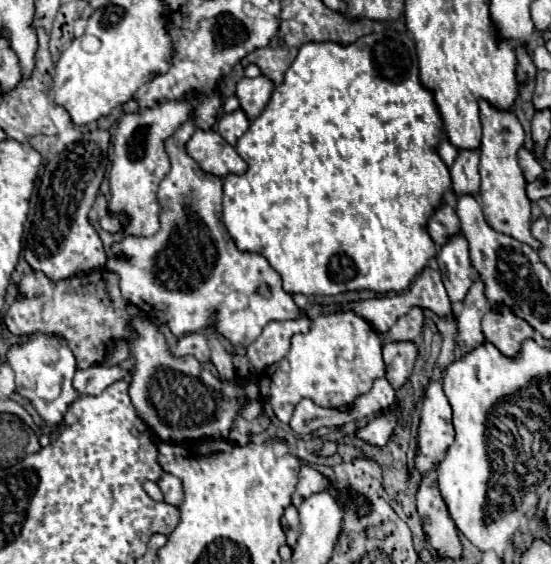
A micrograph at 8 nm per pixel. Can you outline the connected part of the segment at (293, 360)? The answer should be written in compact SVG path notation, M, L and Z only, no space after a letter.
M322 305L308 307L306 315L312 319L310 331L306 335L294 335L288 355L282 361L264 369L264 373L260 375L258 385L260 385L262 401L272 405L276 417L282 423L290 421L290 413L296 407L296 401L300 401L300 397L308 397L320 407L340 407L340 405L352 403L356 397L368 393L368 389L372 389L374 379L384 377L384 373L386 373L384 361L382 361L382 341L380 341L378 333L372 329L372 325L352 311L324 315L322 309L324 309Z

